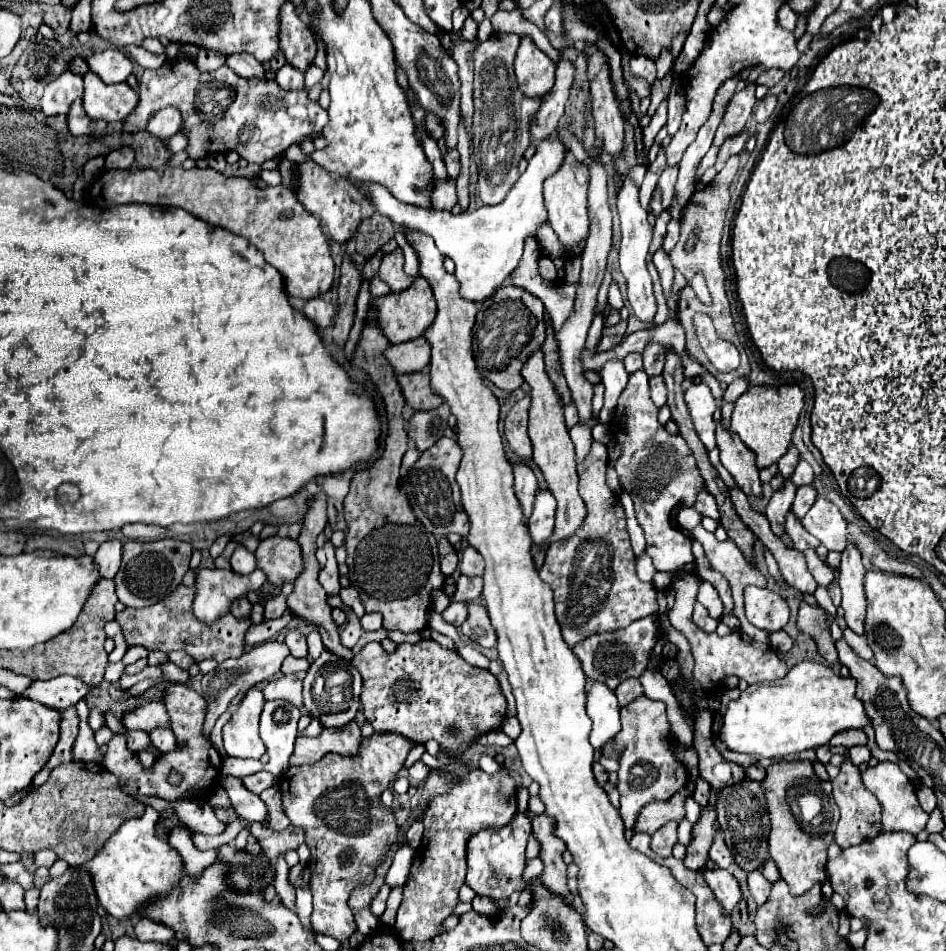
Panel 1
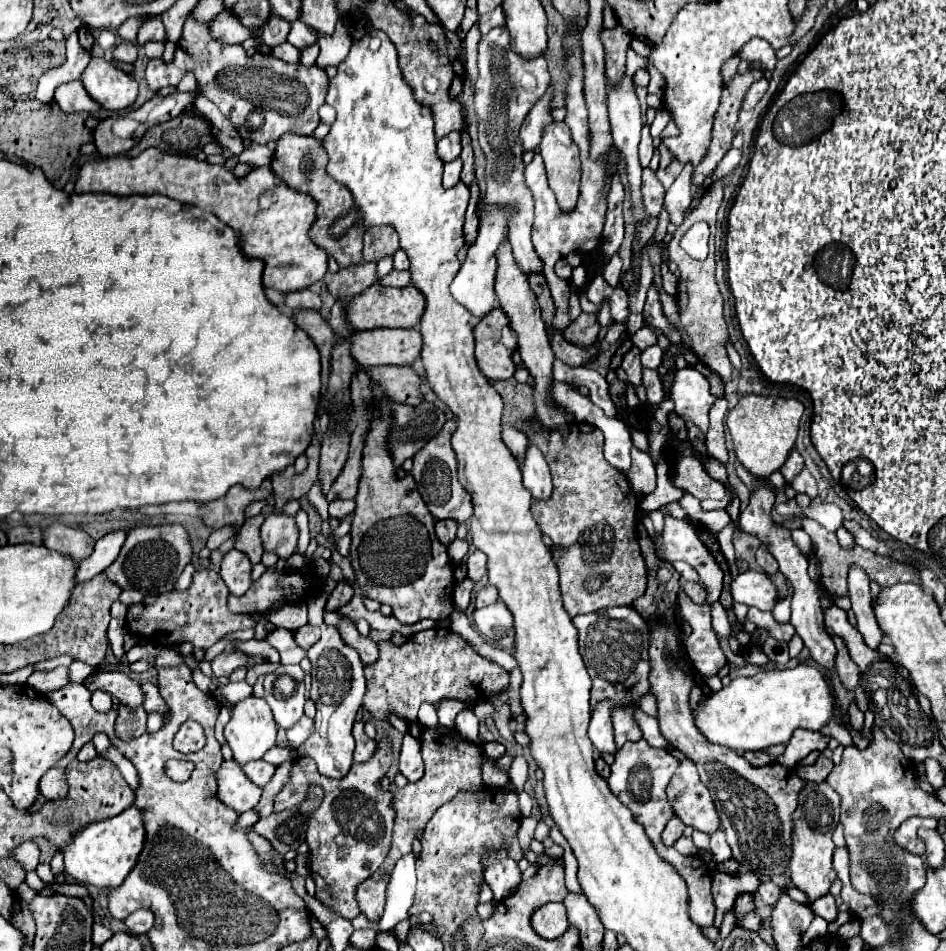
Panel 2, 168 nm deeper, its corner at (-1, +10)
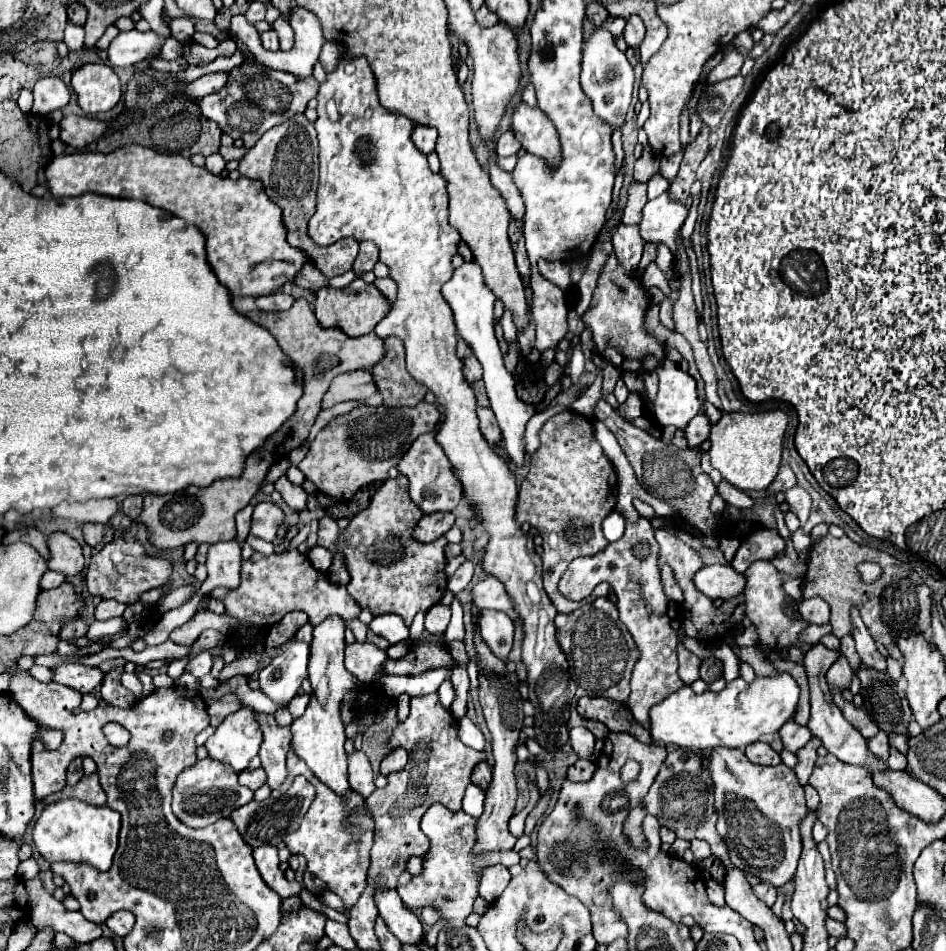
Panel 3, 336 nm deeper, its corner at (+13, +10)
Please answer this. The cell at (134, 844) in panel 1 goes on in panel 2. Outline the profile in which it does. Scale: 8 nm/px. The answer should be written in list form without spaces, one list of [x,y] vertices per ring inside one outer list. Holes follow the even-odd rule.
[[[128,807],[112,819],[92,823],[78,831],[72,843],[64,849],[64,873],[78,883],[94,885],[100,889],[116,889],[134,869],[140,851],[144,849],[144,837],[146,833],[142,813],[136,807]]]

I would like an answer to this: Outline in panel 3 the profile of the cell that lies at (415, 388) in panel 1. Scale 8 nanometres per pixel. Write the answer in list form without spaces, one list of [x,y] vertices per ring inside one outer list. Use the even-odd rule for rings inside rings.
[[[366,369],[348,371],[334,377],[330,389],[322,399],[322,409],[328,409],[340,401],[366,401],[374,393],[376,393],[376,385],[372,381],[370,371]]]

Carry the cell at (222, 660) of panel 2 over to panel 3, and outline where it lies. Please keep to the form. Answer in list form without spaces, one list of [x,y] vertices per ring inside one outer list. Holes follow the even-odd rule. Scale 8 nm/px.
[[[202,651],[188,661],[186,671],[192,673],[194,677],[202,677],[202,675],[210,673],[210,667],[212,667],[212,655],[210,655],[210,651]]]

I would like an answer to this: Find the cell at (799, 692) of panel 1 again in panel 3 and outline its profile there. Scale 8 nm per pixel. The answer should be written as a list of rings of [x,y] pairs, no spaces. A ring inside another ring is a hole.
[[[788,673],[756,677],[752,683],[738,677],[720,693],[704,691],[698,695],[690,687],[682,687],[650,709],[650,735],[654,743],[696,751],[706,751],[716,745],[748,747],[758,741],[758,737],[776,733],[788,719],[792,719],[798,695],[798,683]]]

